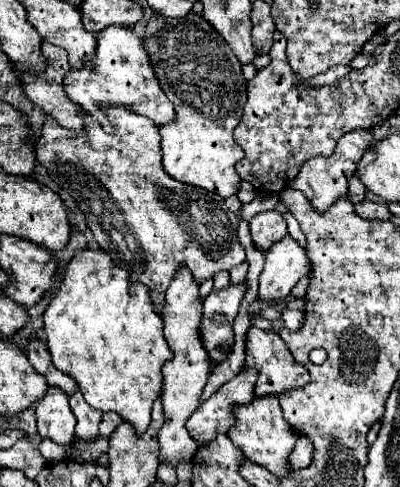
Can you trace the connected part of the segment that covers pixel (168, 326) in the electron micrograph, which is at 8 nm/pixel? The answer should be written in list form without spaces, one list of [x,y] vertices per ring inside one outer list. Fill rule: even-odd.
[[[179,266],[165,292],[165,304],[161,308],[161,318],[165,322],[165,340],[175,354],[173,360],[165,362],[163,366],[161,400],[165,410],[165,424],[157,434],[159,462],[165,462],[169,466],[177,466],[183,460],[191,460],[193,454],[197,452],[197,444],[193,444],[193,438],[189,436],[189,432],[185,432],[185,420],[189,418],[189,412],[197,408],[211,368],[209,352],[205,350],[201,340],[201,316],[203,316],[203,298],[199,294],[199,282],[193,278],[187,266]]]

